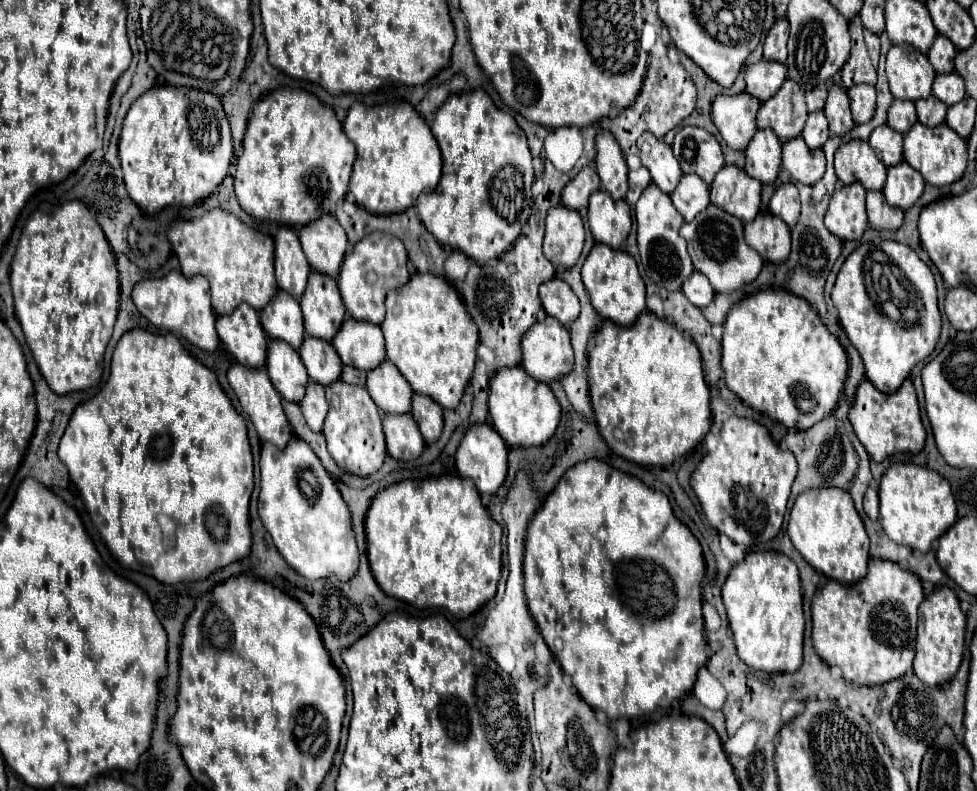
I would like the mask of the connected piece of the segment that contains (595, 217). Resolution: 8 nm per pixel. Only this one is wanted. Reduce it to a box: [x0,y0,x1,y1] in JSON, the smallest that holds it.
[588,190,628,250]

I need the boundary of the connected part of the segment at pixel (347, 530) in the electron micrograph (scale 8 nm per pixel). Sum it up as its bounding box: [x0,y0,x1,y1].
[258,438,360,582]

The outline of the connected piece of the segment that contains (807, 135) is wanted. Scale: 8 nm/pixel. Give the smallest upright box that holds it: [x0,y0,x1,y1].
[802,110,830,150]

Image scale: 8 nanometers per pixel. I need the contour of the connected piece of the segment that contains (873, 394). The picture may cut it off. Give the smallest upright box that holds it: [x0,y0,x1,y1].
[850,378,926,462]

